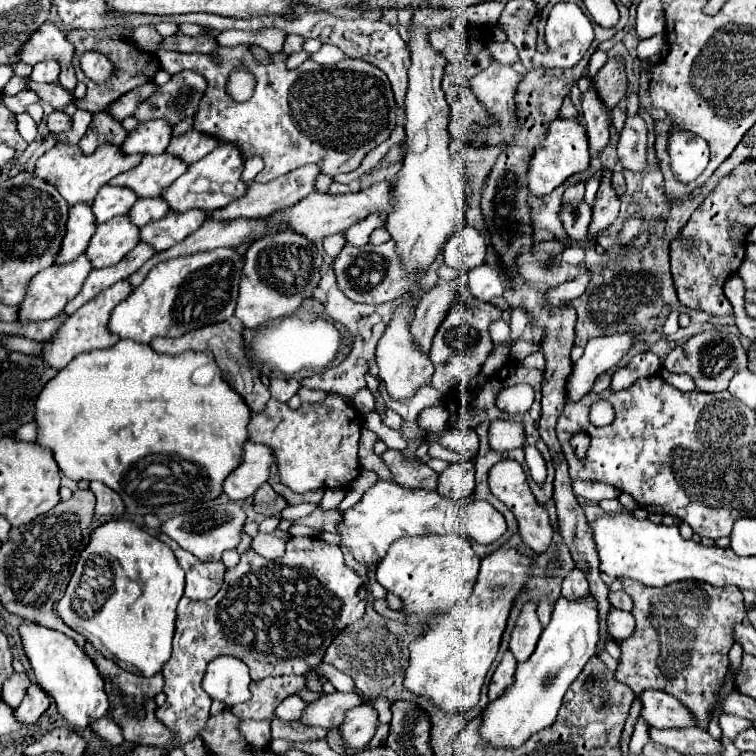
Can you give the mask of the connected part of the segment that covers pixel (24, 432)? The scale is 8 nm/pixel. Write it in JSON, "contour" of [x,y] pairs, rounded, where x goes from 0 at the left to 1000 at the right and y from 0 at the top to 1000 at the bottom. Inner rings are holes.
{"contour":[[[48,558],[32,561],[32,563],[26,563],[26,566],[19,571],[19,577],[24,577],[26,582],[40,582],[40,585],[45,585],[45,582],[50,579],[50,561],[48,561]]]}

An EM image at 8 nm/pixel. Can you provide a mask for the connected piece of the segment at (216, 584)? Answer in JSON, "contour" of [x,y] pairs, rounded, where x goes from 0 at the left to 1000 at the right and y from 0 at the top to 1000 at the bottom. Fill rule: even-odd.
{"contour":[[[235,725],[230,733],[238,749],[246,754],[243,788],[254,794],[270,794],[280,791],[291,780],[299,757],[299,749],[294,743],[267,743],[241,725]]]}

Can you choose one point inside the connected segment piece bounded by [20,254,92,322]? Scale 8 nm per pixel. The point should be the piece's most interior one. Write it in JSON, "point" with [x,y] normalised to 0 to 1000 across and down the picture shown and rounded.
{"point":[63,388]}

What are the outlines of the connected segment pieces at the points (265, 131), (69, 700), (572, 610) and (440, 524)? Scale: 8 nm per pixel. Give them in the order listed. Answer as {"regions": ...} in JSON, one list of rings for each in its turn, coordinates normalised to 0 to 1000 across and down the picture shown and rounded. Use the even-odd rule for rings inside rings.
{"regions":[[[[328,58],[310,61],[310,63],[291,61],[288,71],[294,77],[291,85],[286,85],[280,77],[275,77],[270,71],[238,71],[238,69],[222,69],[222,66],[212,66],[206,71],[206,77],[212,79],[212,87],[220,95],[257,93],[275,106],[275,116],[265,132],[265,146],[257,153],[257,169],[265,175],[272,175],[278,180],[286,180],[288,185],[315,190],[323,209],[328,209],[333,204],[344,206],[349,212],[349,225],[344,228],[344,233],[339,233],[339,241],[357,241],[368,233],[376,233],[376,230],[402,220],[402,217],[410,217],[410,214],[421,217],[426,222],[426,228],[437,230],[437,233],[444,233],[452,228],[466,228],[479,217],[481,206],[489,198],[495,198],[500,190],[513,185],[519,172],[524,169],[524,132],[521,132],[519,114],[513,111],[513,101],[489,82],[458,77],[439,87],[426,87],[413,79],[405,79],[392,93],[378,93],[376,71],[365,71],[360,85],[341,90],[341,85],[336,82],[336,77],[328,69]],[[317,87],[325,90],[339,103],[336,124],[325,135],[312,135],[299,119],[304,95]]],[[[40,820],[24,828],[24,839],[29,844],[29,857],[34,870],[45,886],[48,902],[71,923],[77,942],[103,966],[114,963],[124,952],[140,947],[143,939],[143,918],[138,915],[138,902],[124,884],[124,878],[114,870],[108,857],[93,841],[82,836],[58,831],[53,825],[42,825]]],[[[775,786],[767,794],[751,794],[751,791],[741,788],[735,794],[735,804],[730,810],[728,825],[720,831],[706,865],[696,876],[685,878],[677,910],[664,923],[659,923],[659,926],[653,926],[643,934],[643,939],[638,944],[640,958],[638,958],[638,966],[635,966],[635,971],[640,976],[640,984],[653,987],[653,989],[659,989],[659,987],[680,987],[683,989],[683,987],[693,984],[693,979],[701,971],[728,960],[735,952],[735,944],[738,944],[738,937],[743,931],[743,923],[746,923],[749,913],[765,897],[765,892],[770,889],[778,870],[788,865],[791,847],[794,847],[794,823],[791,823],[788,796],[783,794],[783,788]]],[[[500,635],[481,656],[479,661],[466,669],[463,675],[458,675],[452,680],[452,690],[450,690],[450,720],[458,720],[468,738],[476,741],[481,749],[500,743],[508,738],[508,733],[513,730],[516,720],[532,709],[556,709],[556,706],[589,706],[597,702],[597,677],[594,671],[598,661],[582,656],[579,651],[569,651],[569,648],[540,648],[508,635]]]]}

